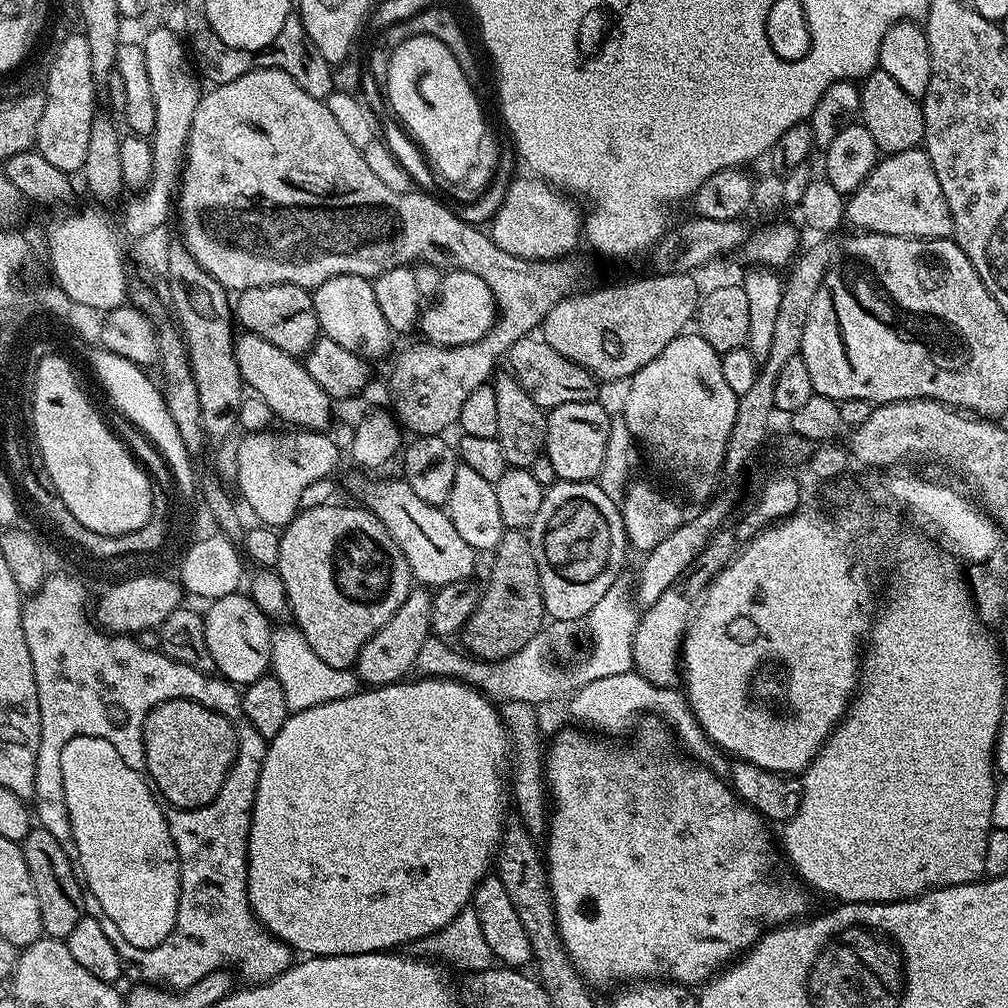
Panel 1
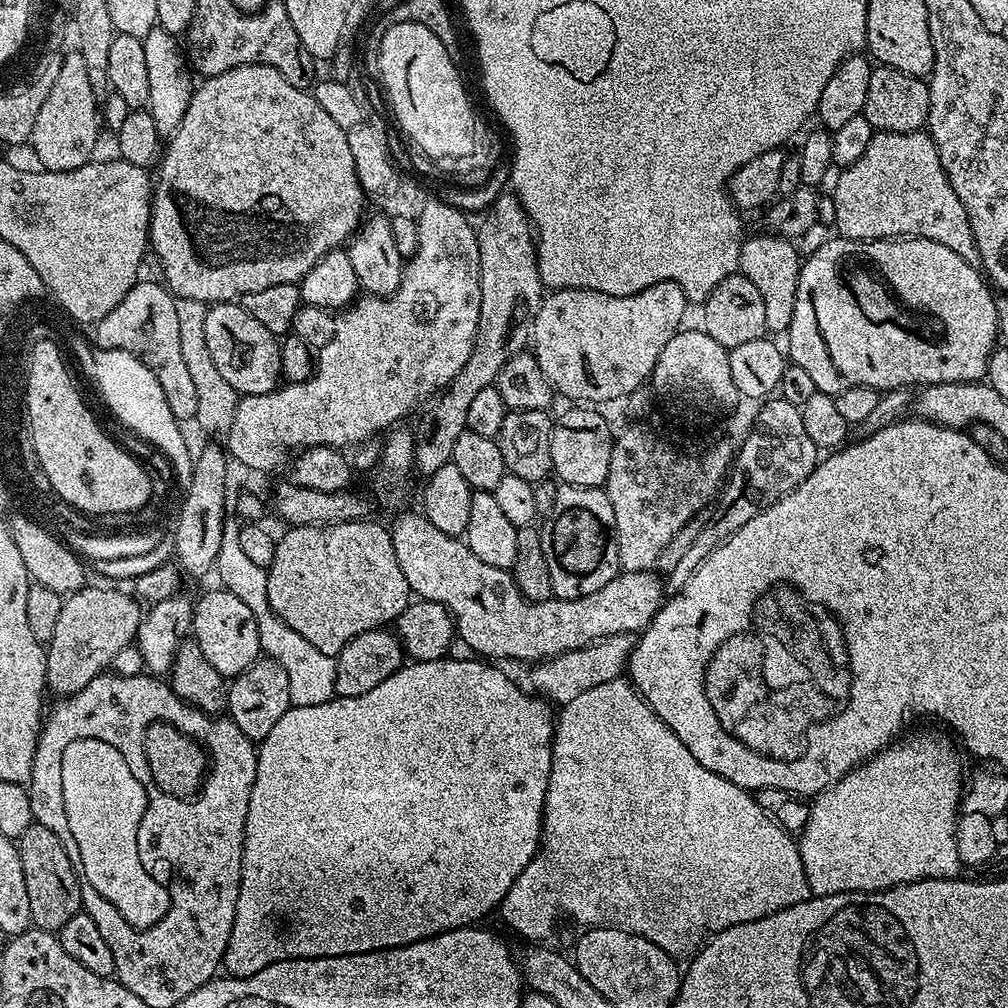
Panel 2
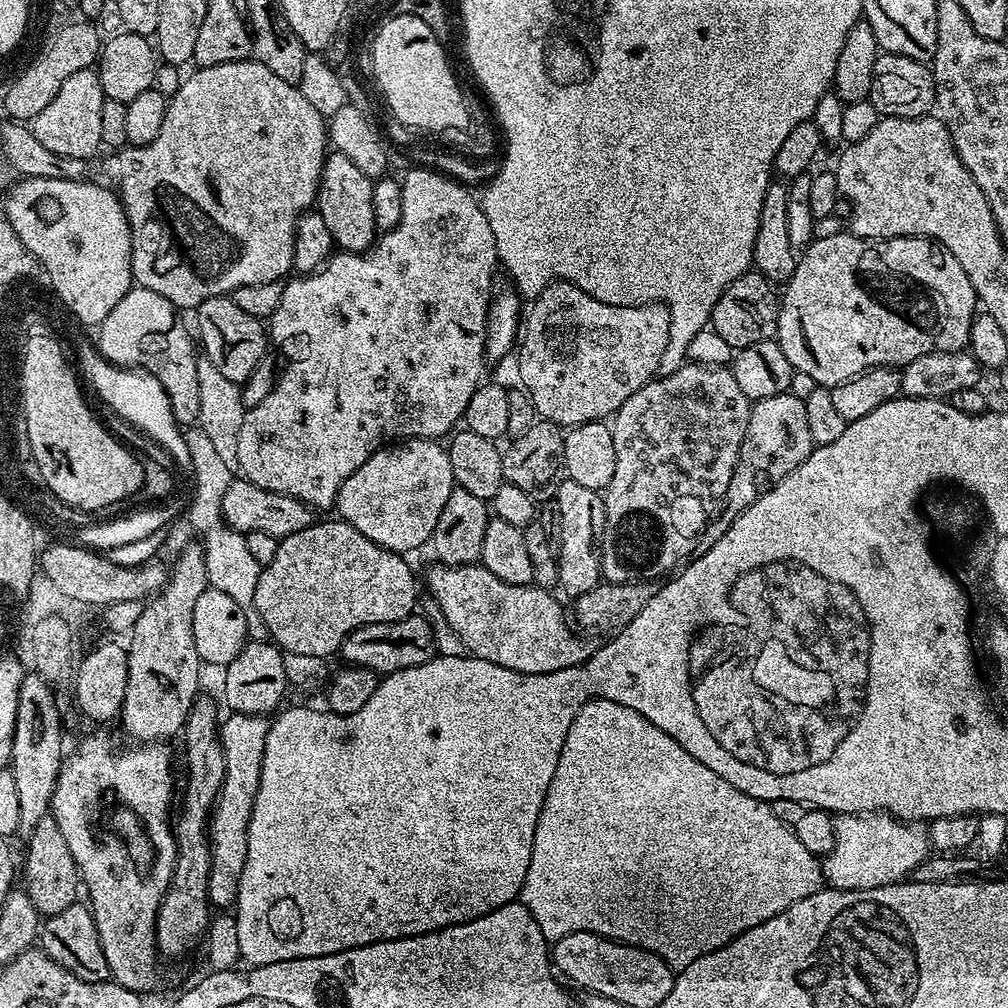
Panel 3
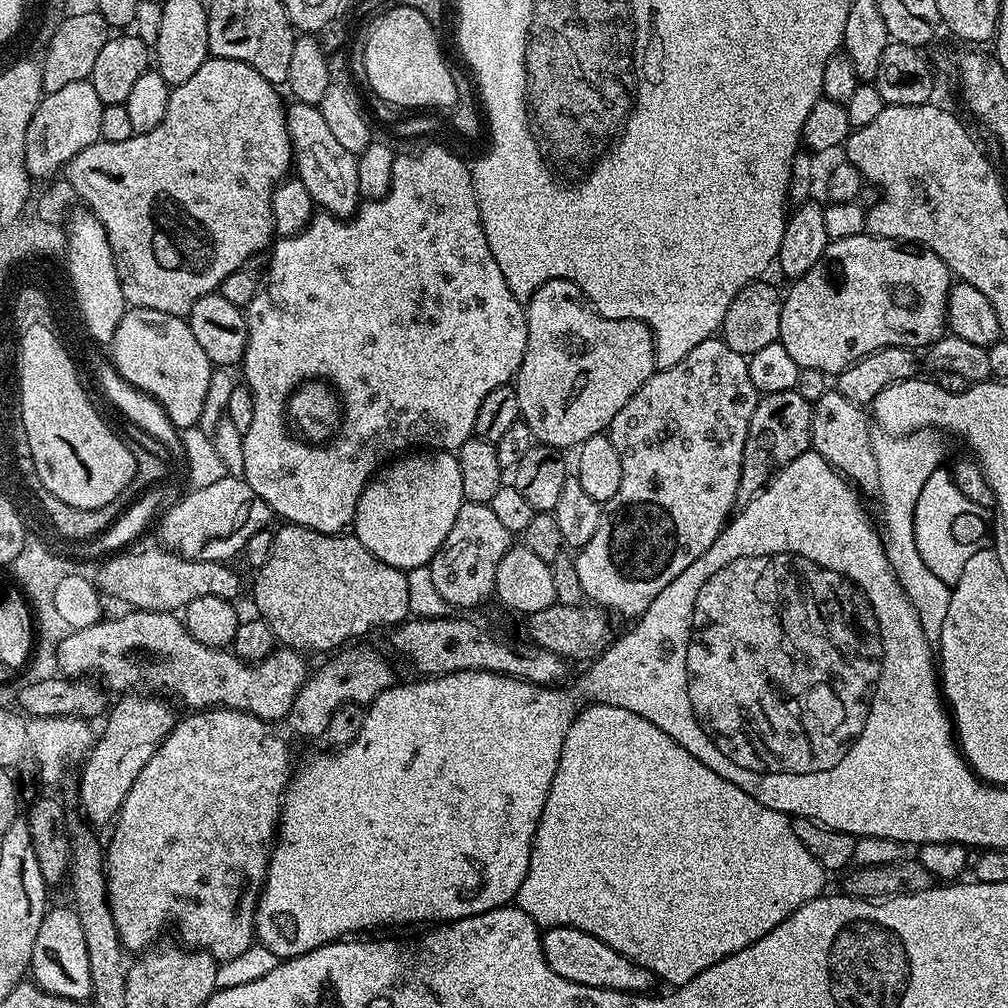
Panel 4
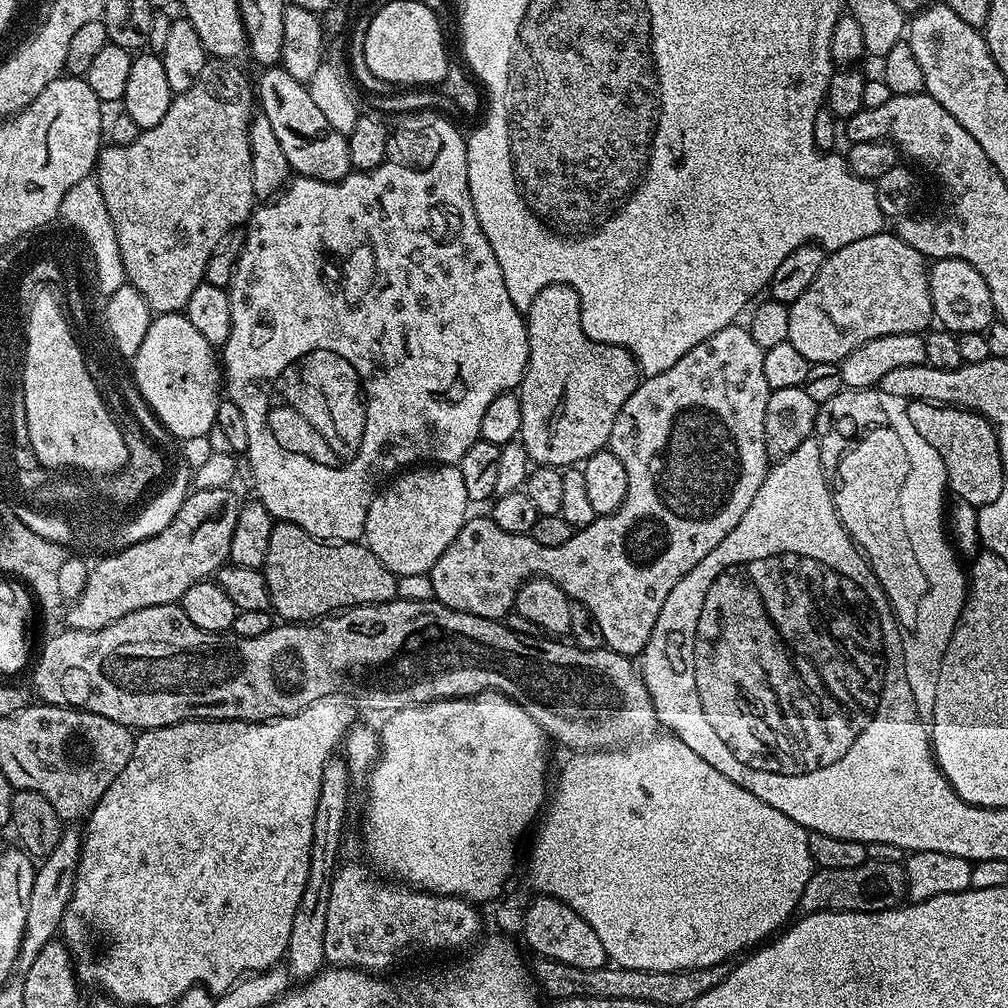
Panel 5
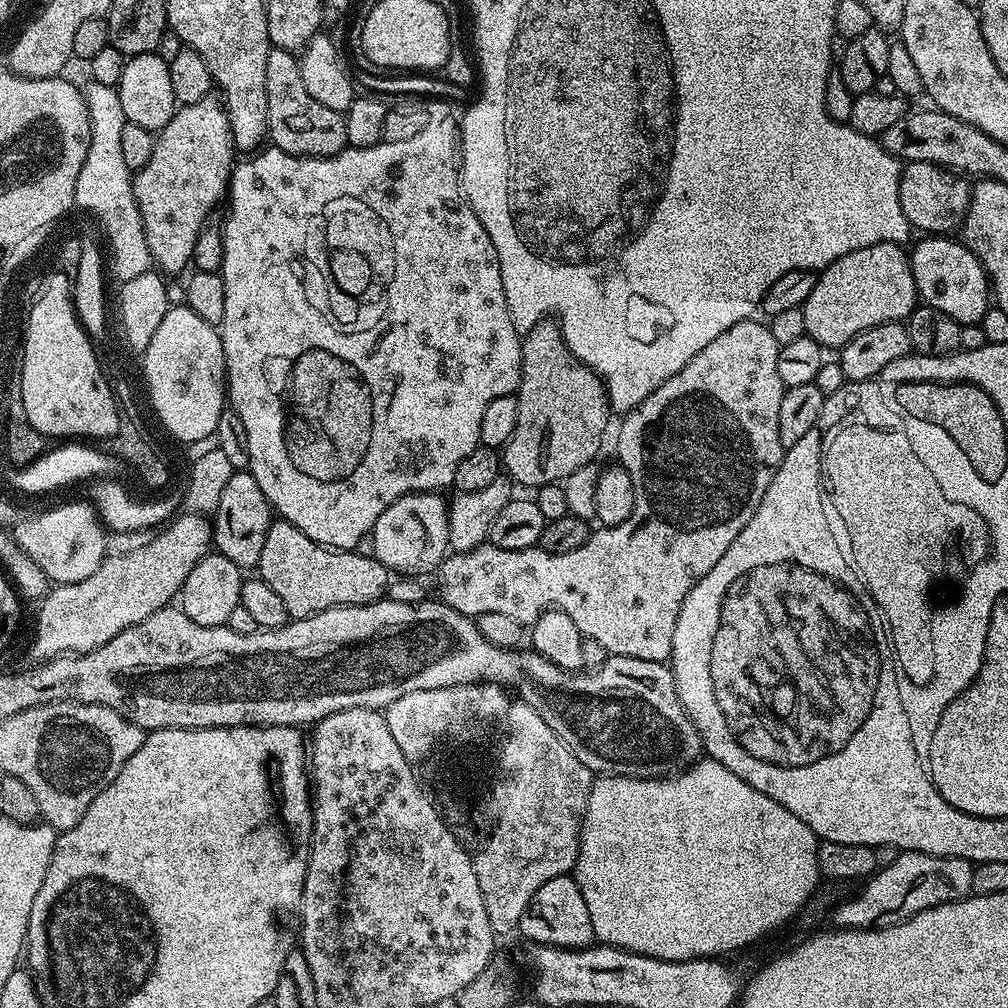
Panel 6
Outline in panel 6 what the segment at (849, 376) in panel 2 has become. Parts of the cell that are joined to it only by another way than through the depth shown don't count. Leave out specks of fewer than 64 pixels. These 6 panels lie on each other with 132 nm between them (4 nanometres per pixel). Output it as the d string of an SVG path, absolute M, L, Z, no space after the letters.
M882 242L869 248L854 250L838 258L830 267L823 269L817 275L814 290L810 290L810 298L806 298L803 307L806 334L814 338L814 342L818 342L825 350L831 350L831 348L839 350L846 342L850 342L850 338L854 338L862 330L907 321L908 315L916 307L918 307L918 293L909 253L899 244Z

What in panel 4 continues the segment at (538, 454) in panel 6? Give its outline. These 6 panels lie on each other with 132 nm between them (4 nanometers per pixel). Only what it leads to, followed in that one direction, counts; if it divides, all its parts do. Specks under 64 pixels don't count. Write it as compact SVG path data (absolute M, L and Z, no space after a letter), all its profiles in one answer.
M547 280L547 282L526 301L526 315L528 317L526 354L524 355L522 366L516 371L514 377L514 387L516 389L516 397L518 398L518 406L520 407L523 423L530 426L533 441L557 450L565 450L564 448L575 449L582 442L586 442L586 438L594 438L595 436L601 435L605 430L611 429L614 414L618 414L618 410L622 410L622 406L626 406L626 402L630 402L630 398L633 394L651 378L653 372L657 371L656 347L654 346L652 332L641 320L602 318L602 314L595 312L588 300L580 293L578 285L569 280Z

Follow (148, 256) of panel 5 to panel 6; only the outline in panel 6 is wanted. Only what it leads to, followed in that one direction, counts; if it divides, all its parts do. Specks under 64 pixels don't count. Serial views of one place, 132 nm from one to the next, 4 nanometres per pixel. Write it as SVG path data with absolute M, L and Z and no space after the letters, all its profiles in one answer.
M209 94L206 98L202 98L198 102L190 102L189 104L177 107L176 113L170 118L170 122L166 122L166 126L160 129L158 135L155 137L155 144L153 146L153 153L150 154L149 161L140 168L139 171L132 176L132 193L136 199L136 205L140 211L142 218L142 226L144 227L144 237L146 238L146 246L152 255L153 265L161 273L169 274L168 272L180 272L185 267L189 267L192 251L194 250L194 242L198 242L200 231L209 223L208 215L212 212L212 207L216 203L225 199L228 190L228 180L232 176L232 169L234 167L234 149L232 146L232 135L230 134L230 122L226 118L226 110L224 109L223 99L219 95Z

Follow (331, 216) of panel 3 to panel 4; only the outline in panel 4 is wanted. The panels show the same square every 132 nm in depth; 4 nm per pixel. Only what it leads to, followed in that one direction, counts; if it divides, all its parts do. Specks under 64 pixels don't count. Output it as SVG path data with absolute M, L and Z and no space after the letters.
M289 103L288 133L292 143L294 172L310 190L310 198L317 209L337 218L347 218L356 213L362 201L358 190L357 153L346 150L336 141L333 132L326 127L326 118L322 118L315 104Z

